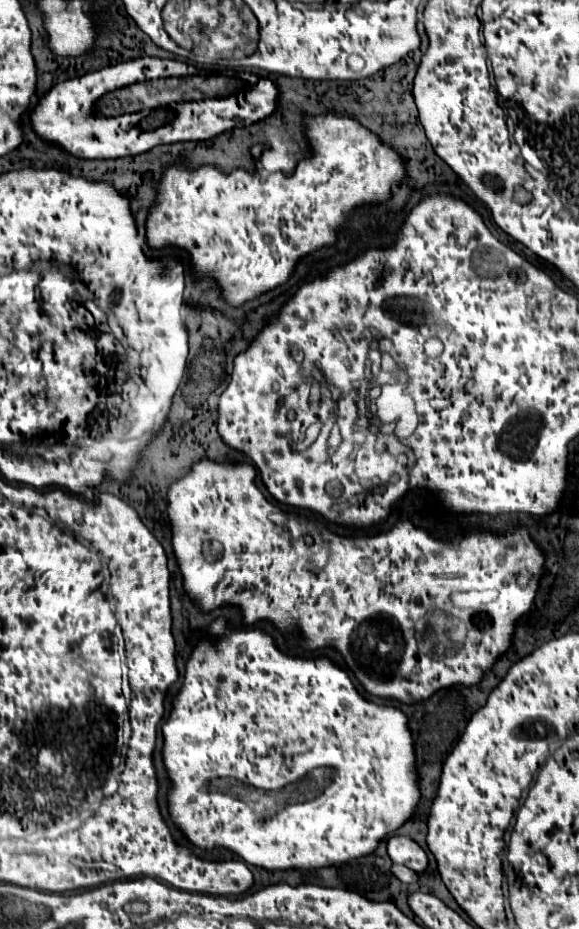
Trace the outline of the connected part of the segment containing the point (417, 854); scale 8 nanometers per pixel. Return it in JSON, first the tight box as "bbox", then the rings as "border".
{"bbox":[388,835,428,873],"border":[[[392,835],[388,839],[388,855],[394,863],[398,865],[406,865],[418,873],[428,869],[428,855],[426,851],[412,841],[410,837],[402,837],[402,835]]]}

